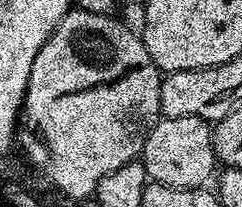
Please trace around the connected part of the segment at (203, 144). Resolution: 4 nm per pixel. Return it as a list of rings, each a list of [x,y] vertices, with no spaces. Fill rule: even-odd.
[[[199,117],[158,119],[149,131],[139,161],[145,166],[146,176],[154,183],[168,187],[201,187],[208,184],[205,182],[214,178],[213,166],[217,167],[219,163],[213,152],[213,127],[210,120]]]

